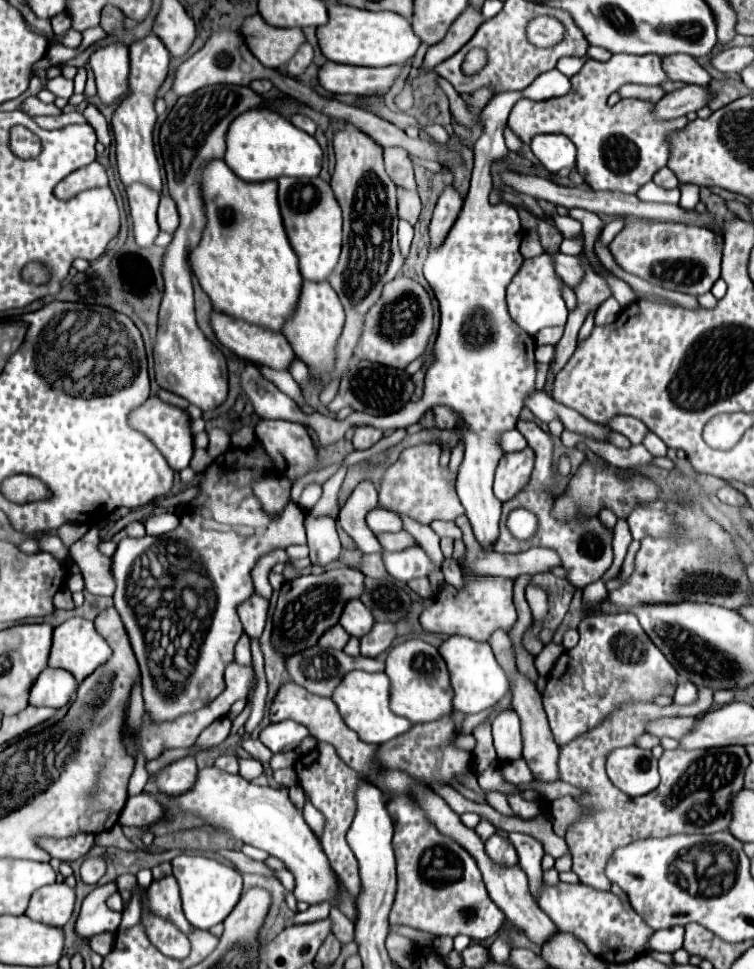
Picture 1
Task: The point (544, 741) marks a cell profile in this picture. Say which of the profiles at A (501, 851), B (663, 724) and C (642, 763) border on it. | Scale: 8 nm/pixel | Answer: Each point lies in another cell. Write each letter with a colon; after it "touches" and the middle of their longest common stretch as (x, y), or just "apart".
A: apart
B: apart
C: apart

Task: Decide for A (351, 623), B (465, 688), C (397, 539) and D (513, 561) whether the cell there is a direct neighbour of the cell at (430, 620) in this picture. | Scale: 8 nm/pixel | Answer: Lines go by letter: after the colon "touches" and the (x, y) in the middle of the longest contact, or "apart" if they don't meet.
A: apart
B: touches (469, 637)
C: apart
D: touches (491, 576)

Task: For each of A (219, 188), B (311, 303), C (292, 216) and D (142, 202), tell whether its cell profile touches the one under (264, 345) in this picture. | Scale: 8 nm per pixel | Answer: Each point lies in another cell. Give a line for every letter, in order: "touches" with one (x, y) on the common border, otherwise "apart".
A: touches (246, 321)
B: touches (289, 343)
C: apart
D: apart

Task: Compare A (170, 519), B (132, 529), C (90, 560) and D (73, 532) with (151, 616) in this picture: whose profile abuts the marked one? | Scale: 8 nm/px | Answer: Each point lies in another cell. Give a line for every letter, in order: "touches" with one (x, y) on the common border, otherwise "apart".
A: touches (165, 535)
B: touches (131, 537)
C: touches (113, 576)
D: apart

